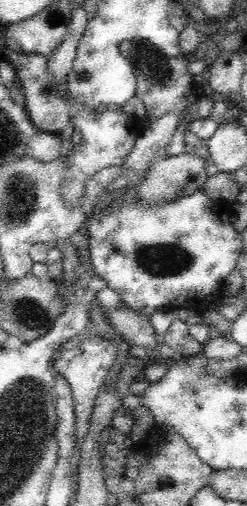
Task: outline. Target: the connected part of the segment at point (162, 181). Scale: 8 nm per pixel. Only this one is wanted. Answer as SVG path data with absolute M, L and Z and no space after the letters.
M184 153L172 156L162 157L156 160L147 169L144 180L137 188L139 198L145 203L160 203L160 201L168 201L172 197L180 197L193 194L196 190L200 190L208 179L206 174L205 157L199 153Z

